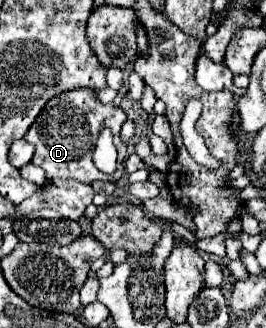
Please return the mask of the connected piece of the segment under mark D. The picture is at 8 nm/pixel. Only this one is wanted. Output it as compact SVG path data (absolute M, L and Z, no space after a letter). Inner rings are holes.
M73 90L69 94L59 94L57 98L49 100L45 104L45 110L41 110L41 114L37 116L37 122L33 122L33 126L25 134L25 140L29 144L35 144L35 154L33 154L31 162L45 170L47 180L75 178L85 184L91 184L95 180L117 182L123 176L123 162L127 160L127 146L119 138L119 130L125 120L127 120L127 114L119 106L101 104L93 90ZM101 128L113 130L115 146L119 150L117 172L113 172L113 174L99 172L91 160Z

